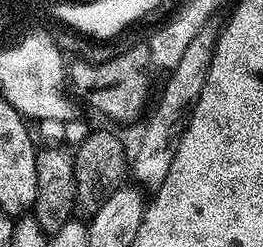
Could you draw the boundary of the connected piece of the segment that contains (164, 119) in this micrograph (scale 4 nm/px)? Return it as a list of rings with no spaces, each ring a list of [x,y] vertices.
[[[208,35],[202,36],[193,42],[193,45],[183,55],[181,62],[177,64],[176,69],[168,76],[169,86],[165,89],[165,94],[161,97],[161,103],[149,123],[149,130],[141,139],[141,146],[131,157],[131,173],[135,178],[143,181],[150,187],[156,187],[167,179],[167,171],[171,171],[171,163],[177,154],[177,145],[181,141],[181,134],[185,132],[185,126],[193,108],[197,106],[198,99],[201,98],[201,92],[207,79],[209,64],[213,58],[214,38]]]

